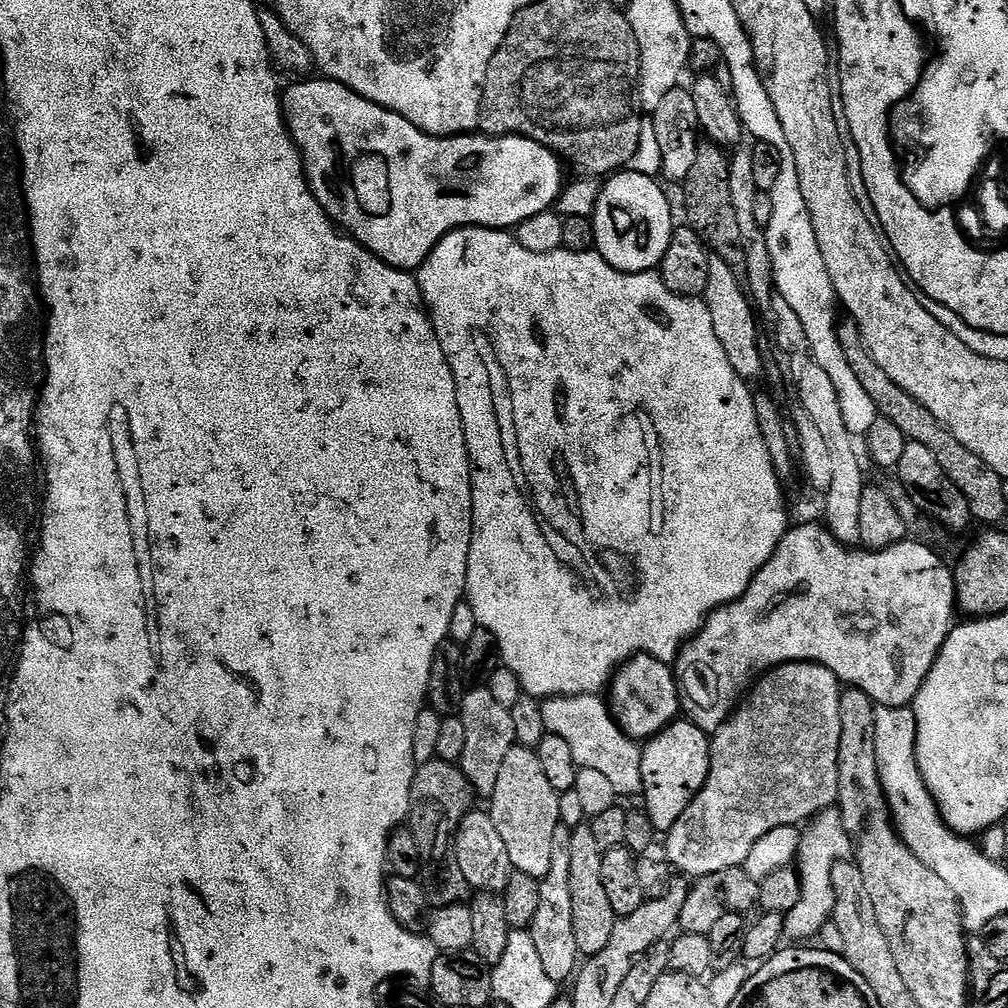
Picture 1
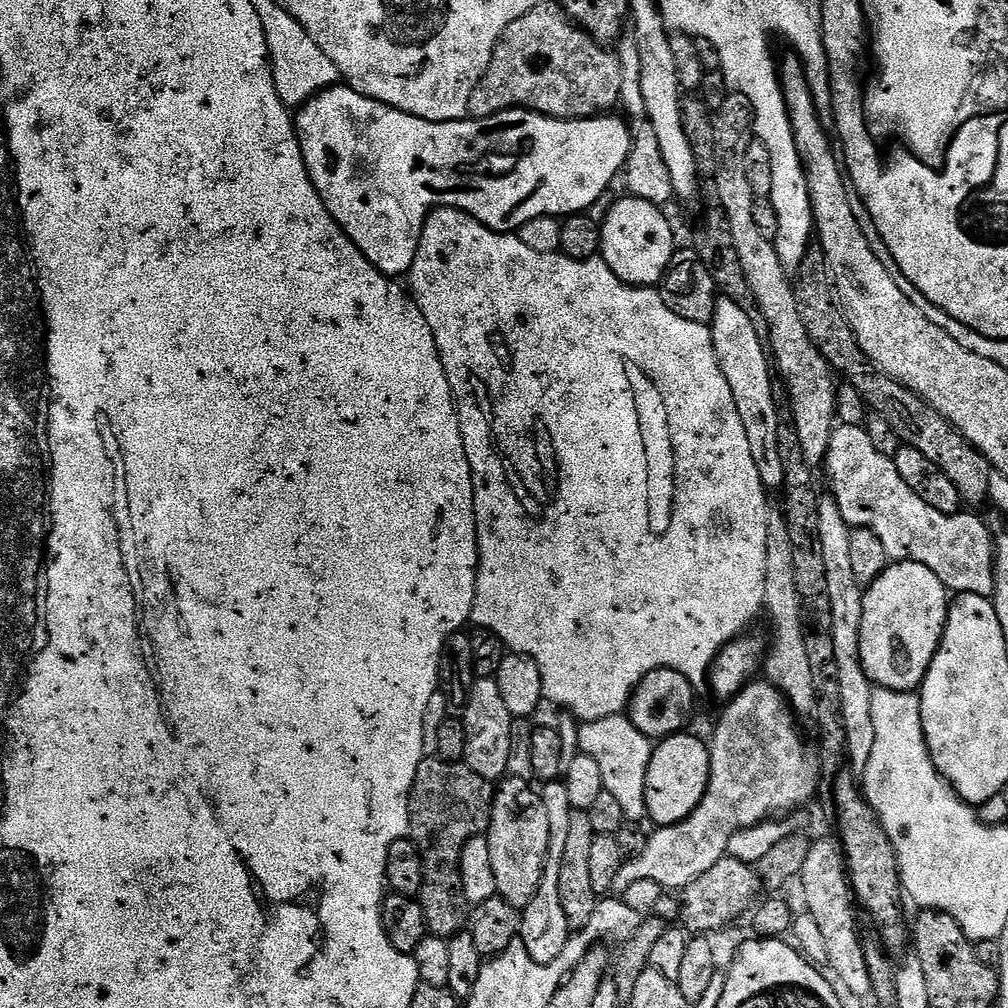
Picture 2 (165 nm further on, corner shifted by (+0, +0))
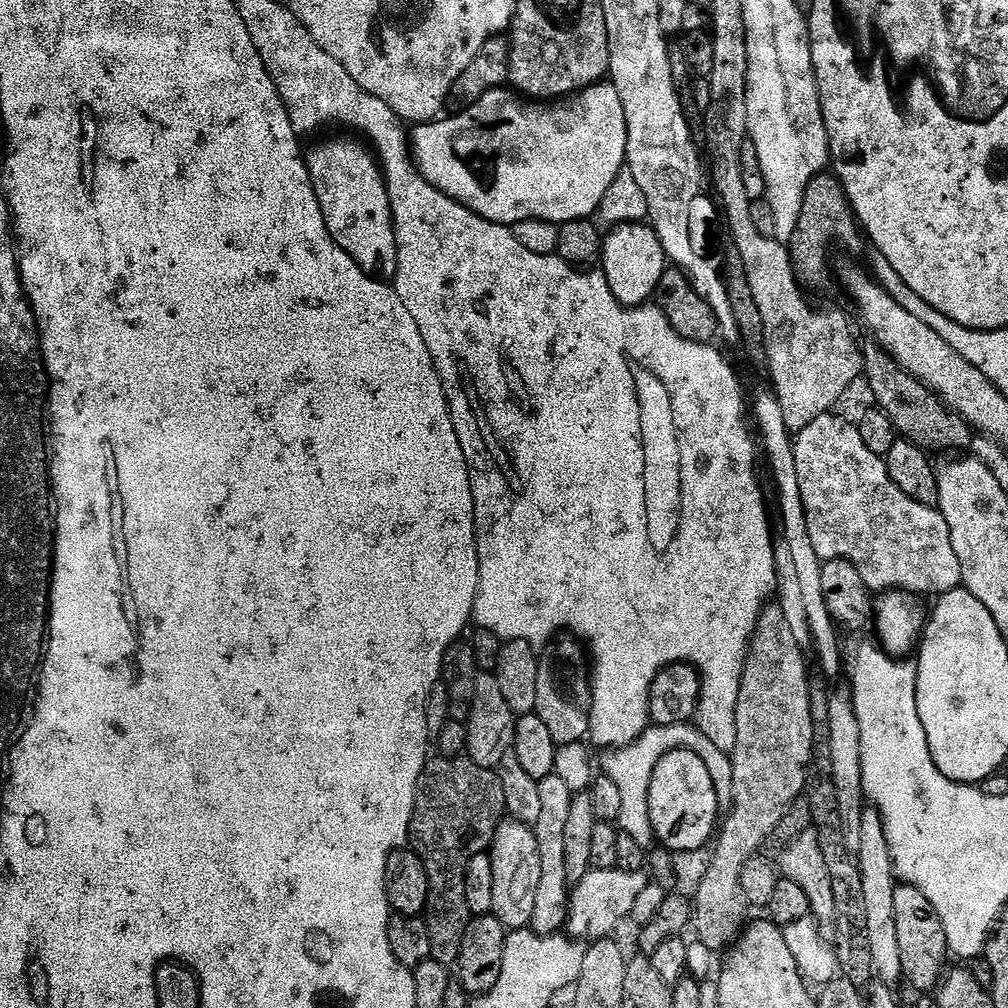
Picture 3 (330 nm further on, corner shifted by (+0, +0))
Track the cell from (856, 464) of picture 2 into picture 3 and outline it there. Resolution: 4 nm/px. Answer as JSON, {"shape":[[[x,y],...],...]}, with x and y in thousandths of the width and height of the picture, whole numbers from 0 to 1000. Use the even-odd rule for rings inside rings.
{"shape":[[[822,411],[815,415],[808,415],[808,419],[804,419],[804,423],[800,423],[800,427],[789,430],[786,442],[788,462],[792,465],[792,483],[796,485],[796,502],[800,502],[800,523],[804,526],[804,535],[808,538],[808,547],[812,550],[813,557],[842,556],[851,565],[851,569],[855,569],[855,577],[859,577],[862,587],[866,589],[876,589],[886,585],[896,585],[906,589],[918,589],[917,587],[936,589],[943,587],[945,583],[953,582],[950,550],[946,550],[942,522],[937,511],[933,509],[932,503],[915,502],[915,498],[907,498],[907,494],[899,494],[899,490],[895,490],[895,486],[891,486],[891,482],[887,482],[875,453],[864,449],[859,444],[859,439],[856,438],[850,422],[829,412]]]}

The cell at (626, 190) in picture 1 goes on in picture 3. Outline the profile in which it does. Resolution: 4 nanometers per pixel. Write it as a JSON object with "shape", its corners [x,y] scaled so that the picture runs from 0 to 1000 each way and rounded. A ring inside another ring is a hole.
{"shape":[[[642,221],[613,222],[607,231],[599,234],[599,247],[595,253],[594,265],[599,271],[609,296],[620,306],[634,306],[646,299],[657,280],[657,272],[665,259],[653,240],[653,232]]]}

